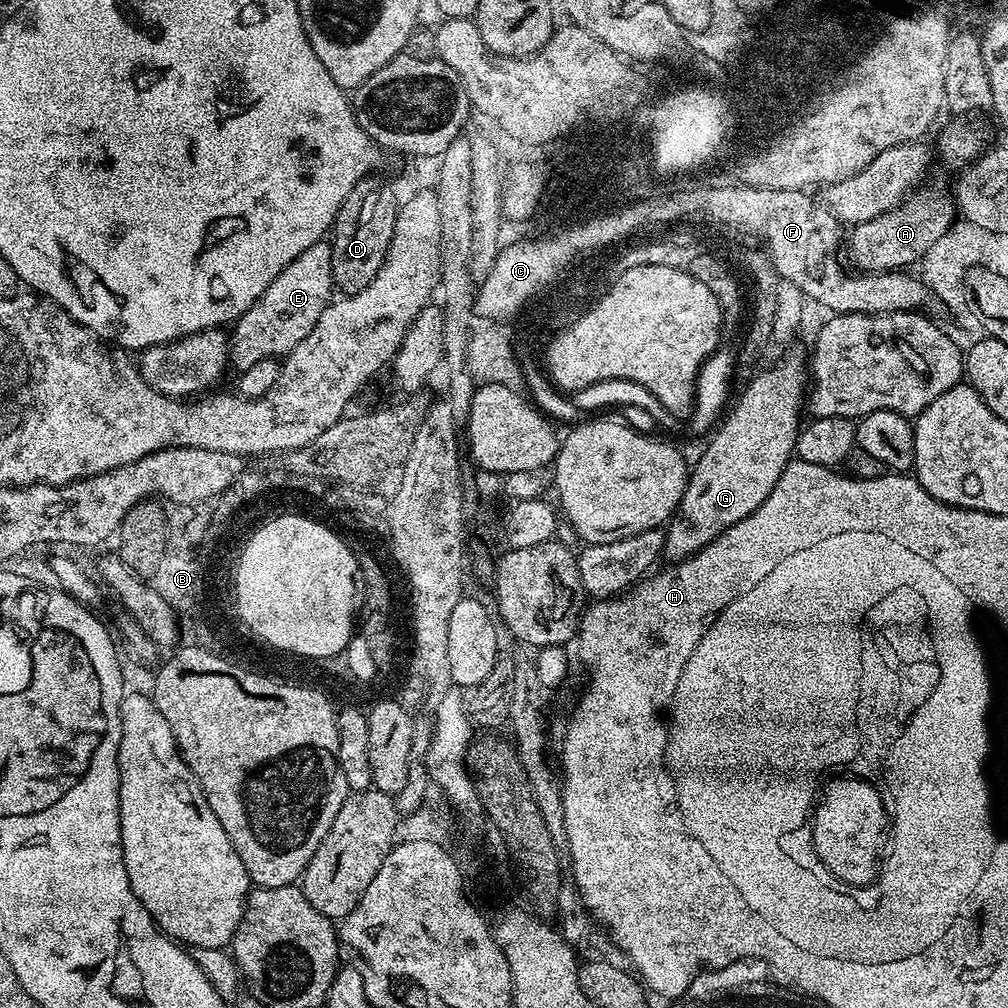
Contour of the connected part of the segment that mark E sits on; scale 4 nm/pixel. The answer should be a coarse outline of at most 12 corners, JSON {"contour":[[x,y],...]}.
{"contour":[[319,242],[235,321],[237,373],[287,356],[334,296]]}

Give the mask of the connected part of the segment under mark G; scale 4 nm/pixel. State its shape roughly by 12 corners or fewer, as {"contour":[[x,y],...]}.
{"contour":[[806,360],[744,388],[664,533],[679,562],[742,522],[795,453]]}

